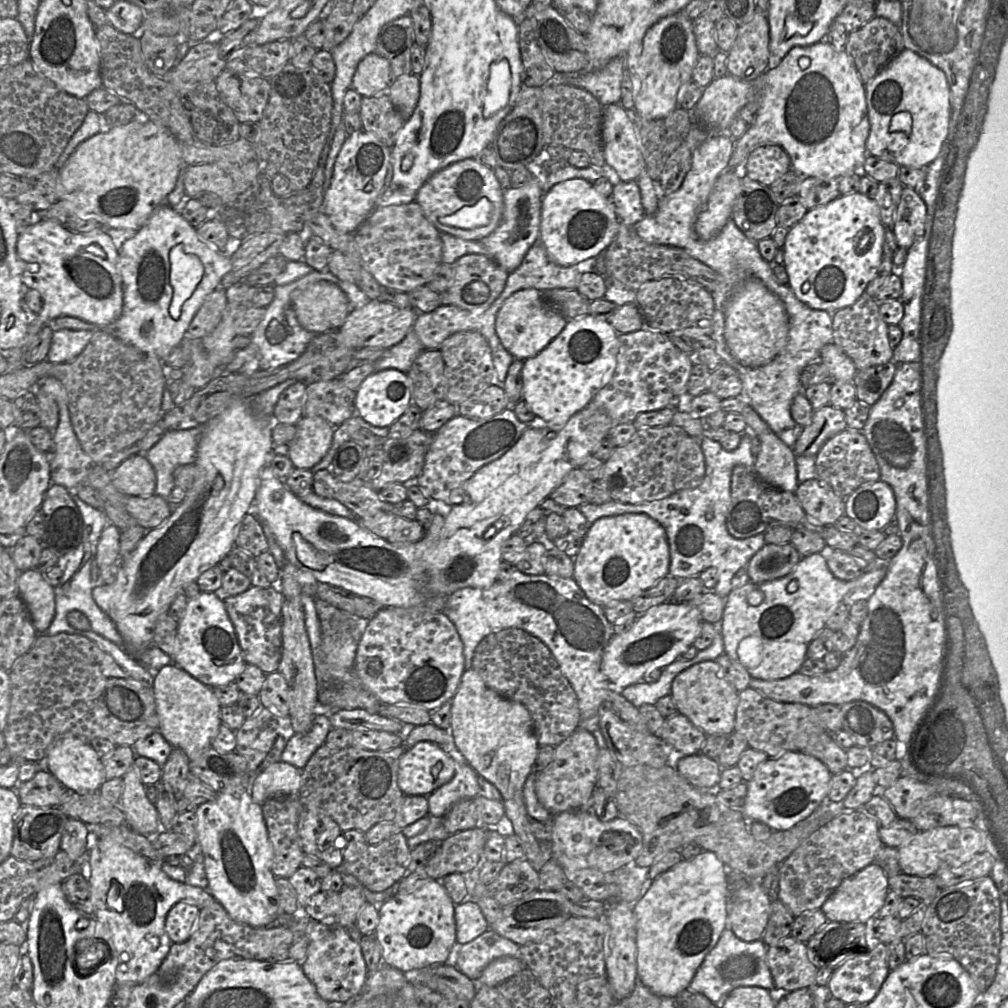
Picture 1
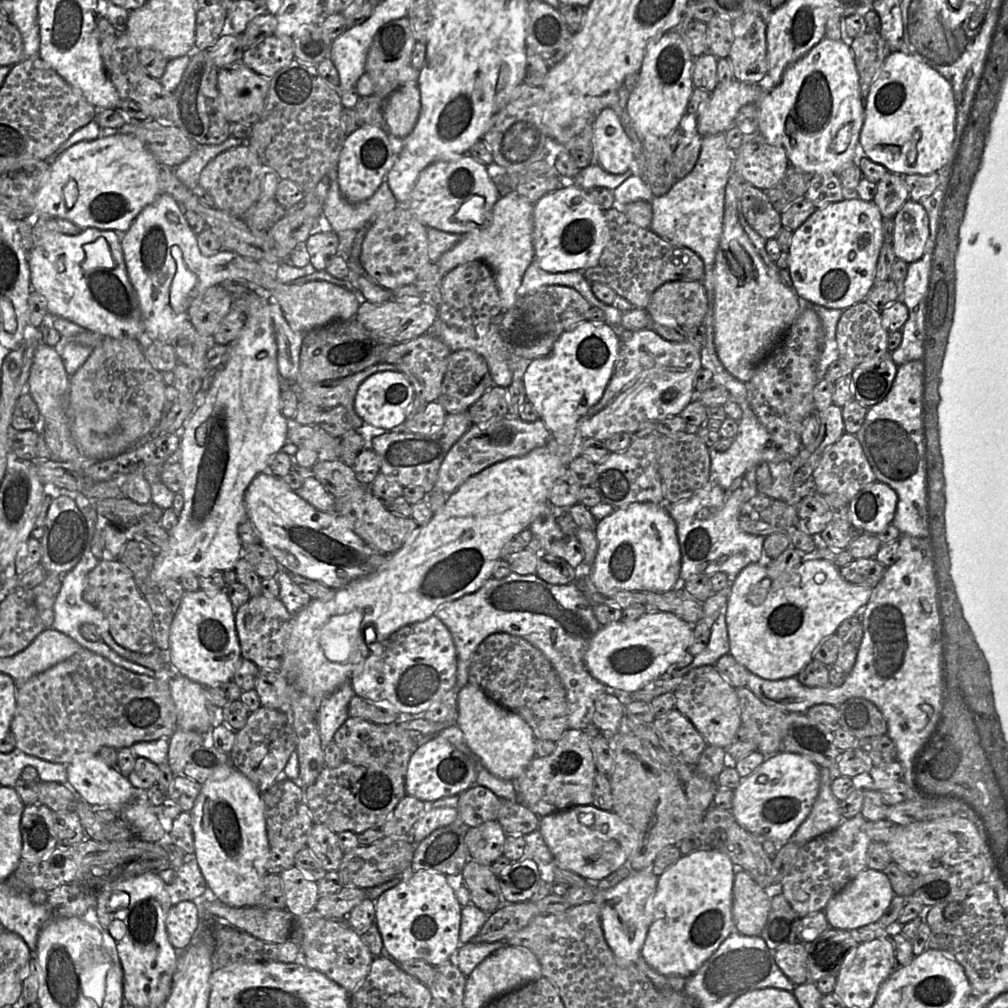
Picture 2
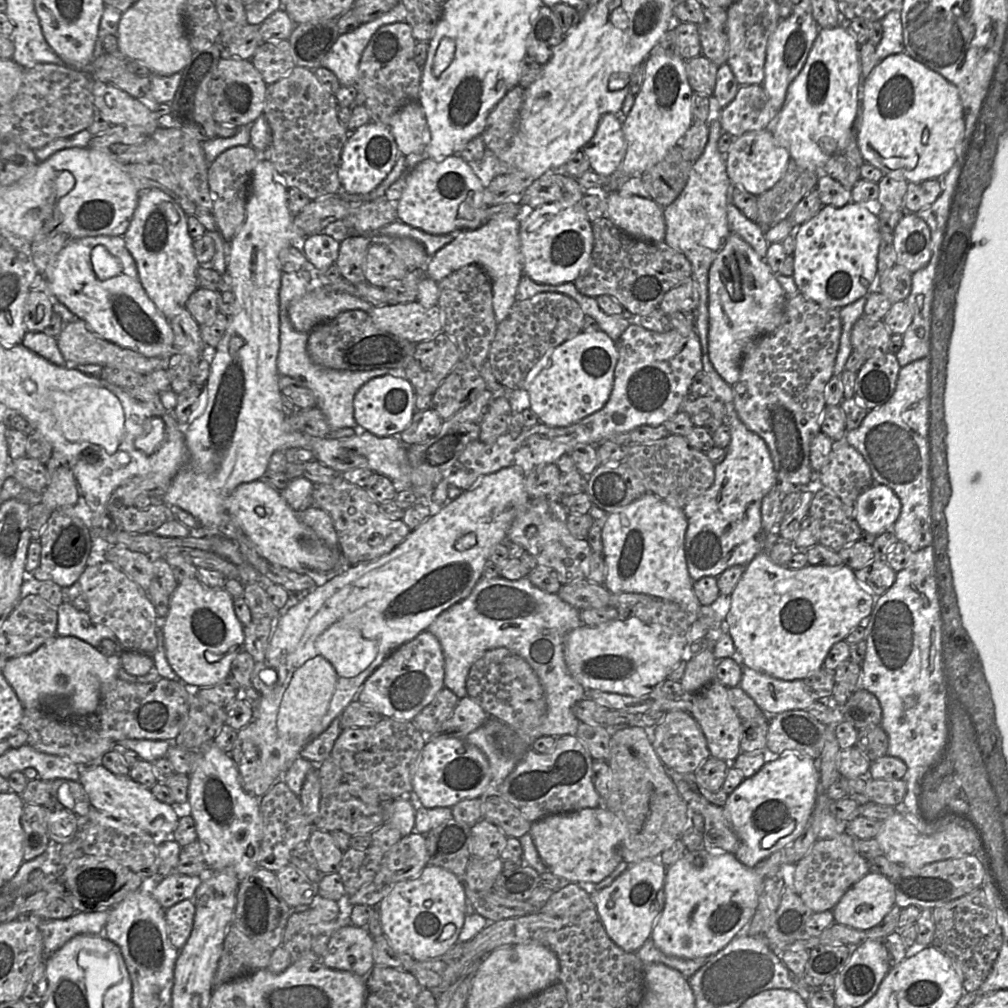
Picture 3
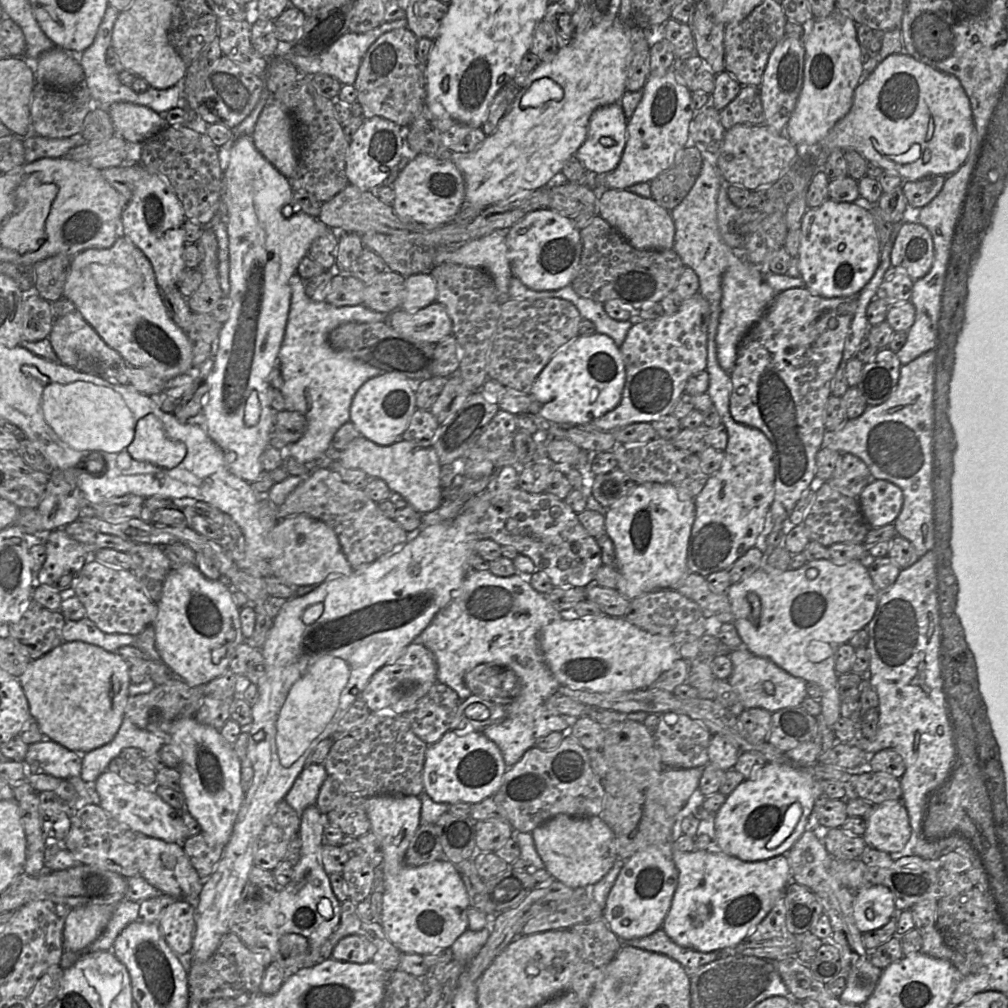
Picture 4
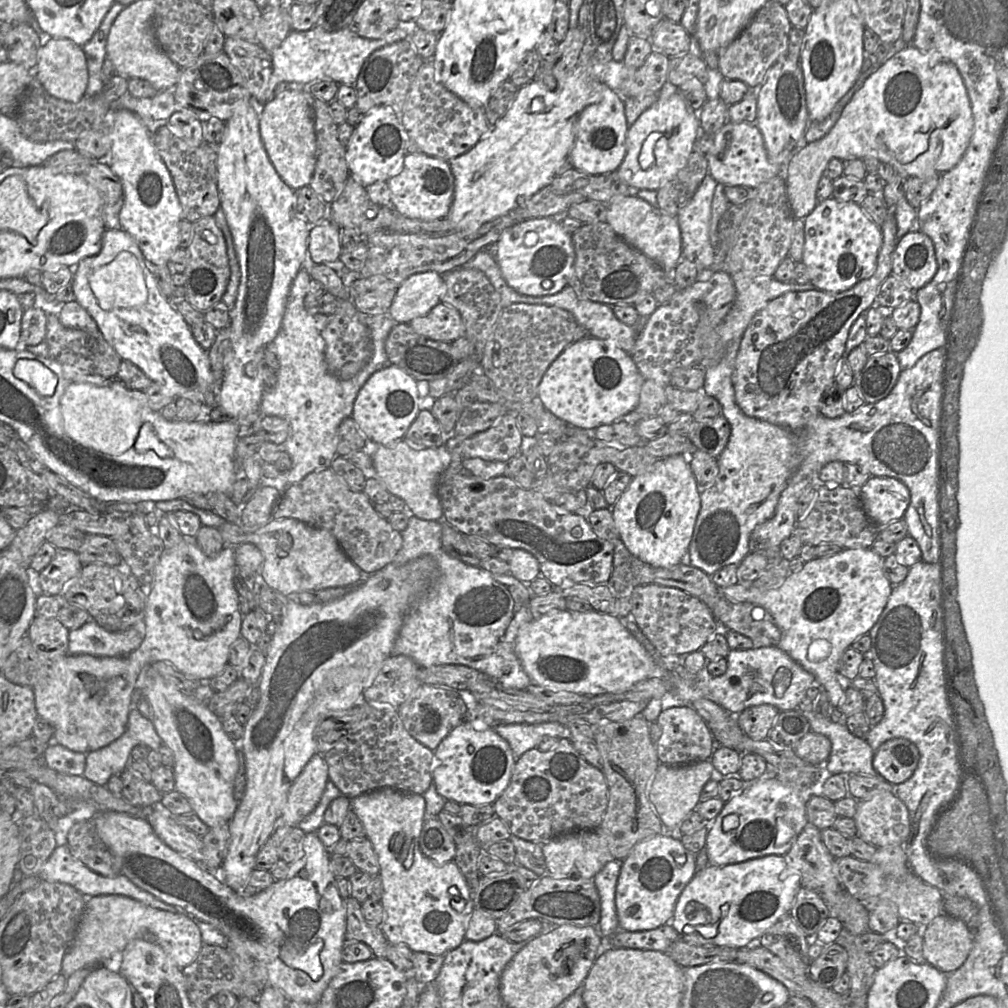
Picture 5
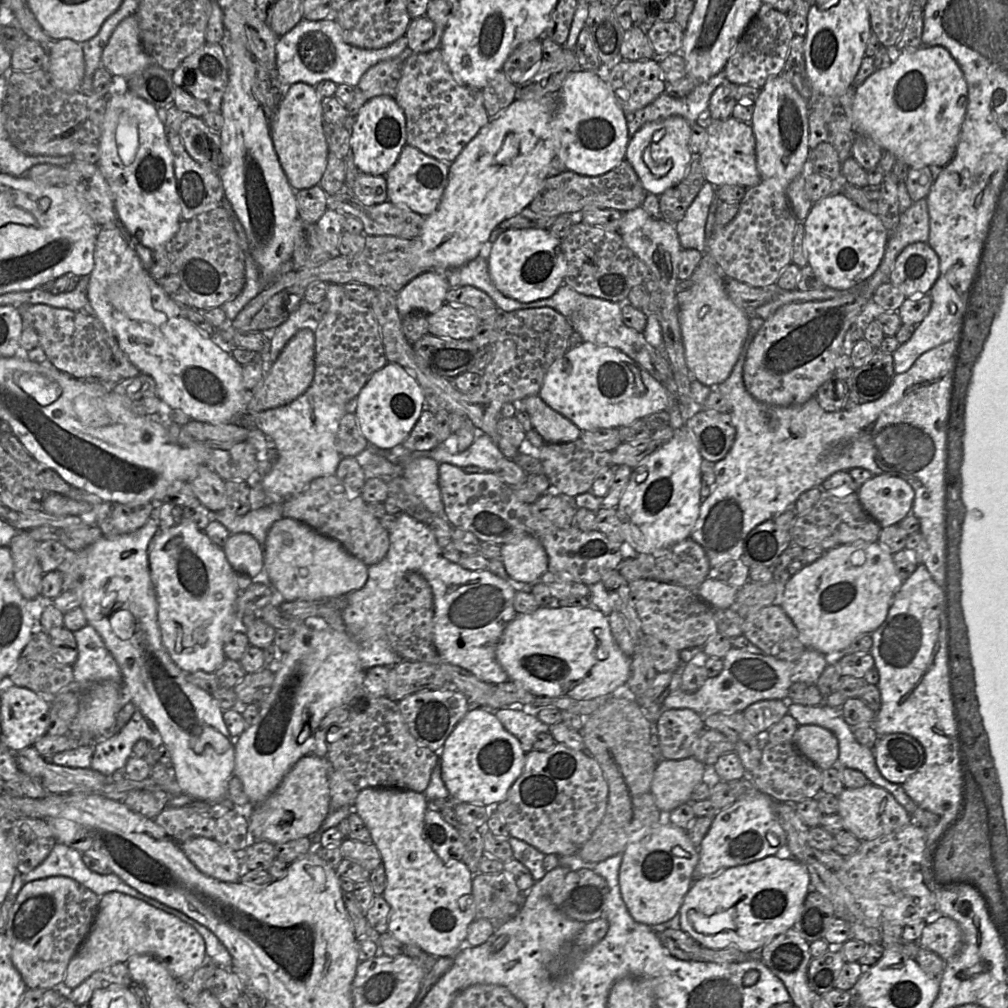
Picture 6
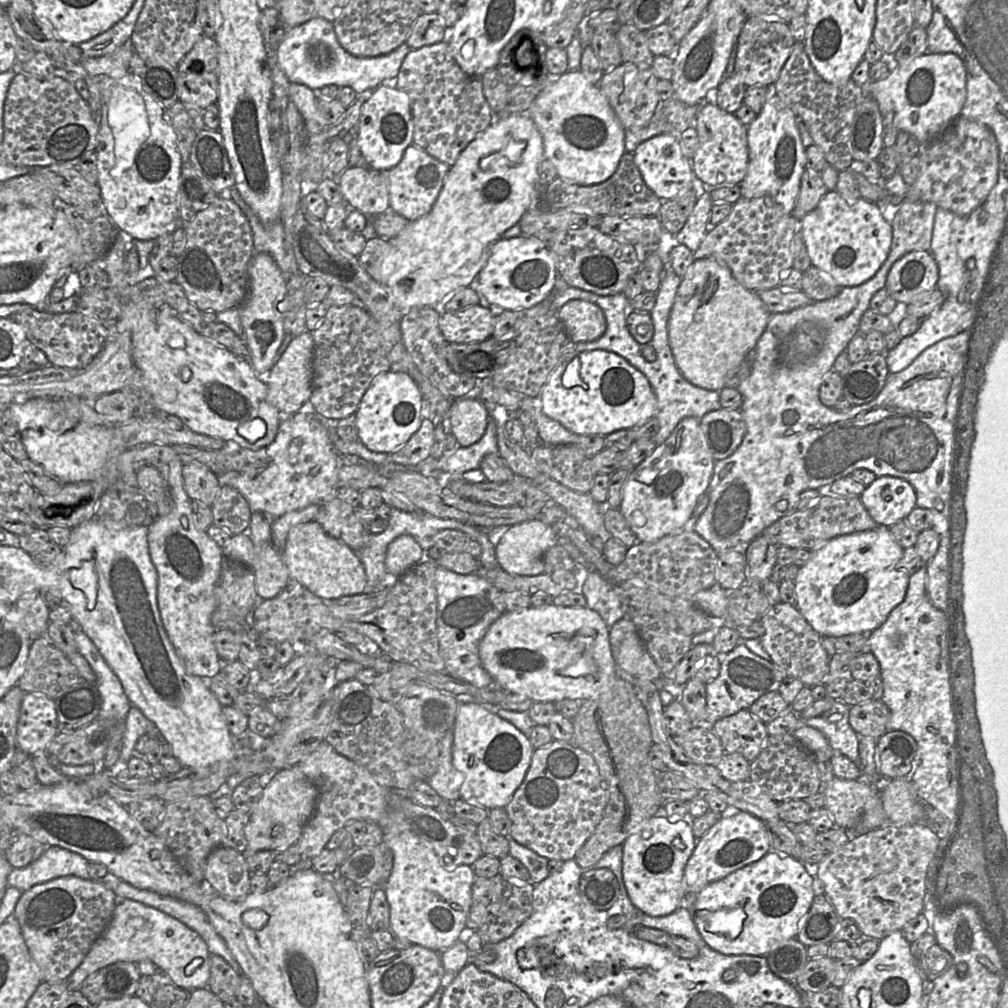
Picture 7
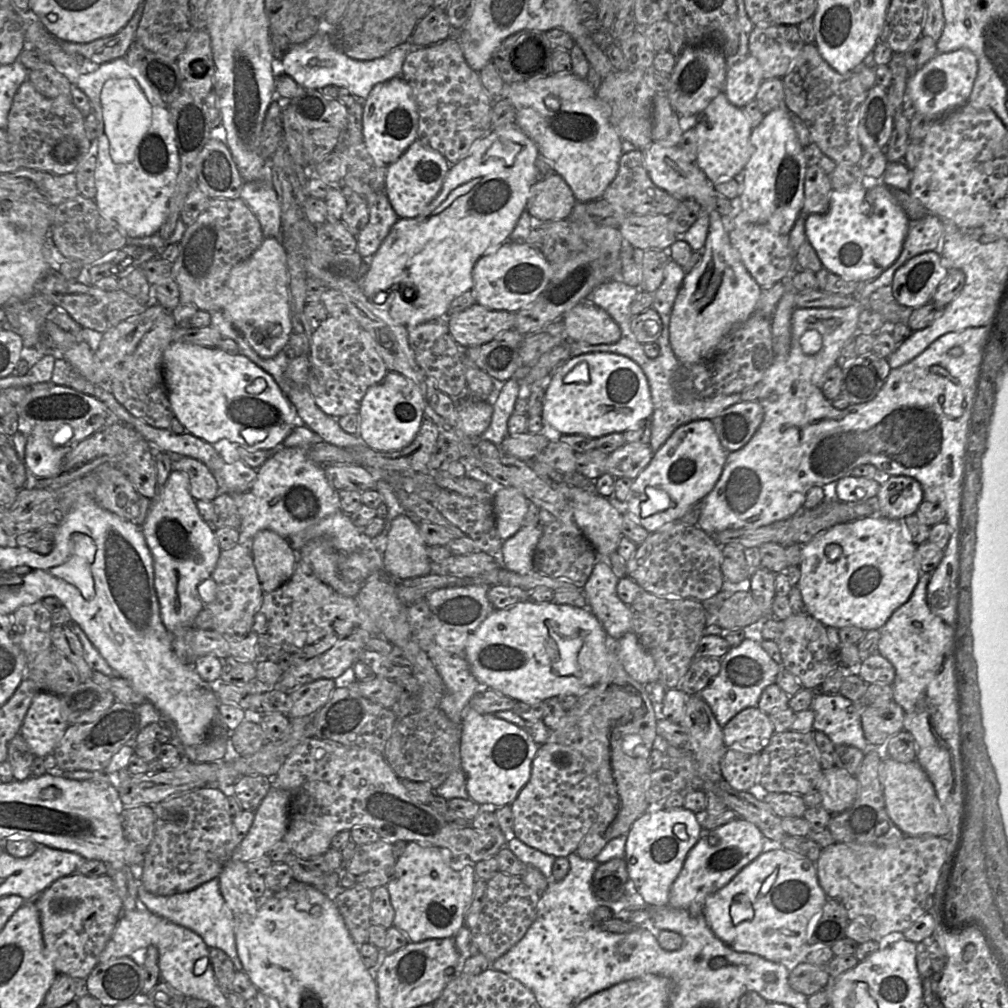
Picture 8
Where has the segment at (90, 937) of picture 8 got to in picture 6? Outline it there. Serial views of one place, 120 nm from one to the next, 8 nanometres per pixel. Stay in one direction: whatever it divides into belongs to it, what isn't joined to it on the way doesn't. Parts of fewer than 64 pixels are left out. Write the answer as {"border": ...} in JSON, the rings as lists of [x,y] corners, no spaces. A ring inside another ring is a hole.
{"border":[[[64,876],[24,884],[8,913],[3,932],[10,941],[12,963],[27,989],[58,989],[63,986],[67,966],[91,930],[100,898]]]}

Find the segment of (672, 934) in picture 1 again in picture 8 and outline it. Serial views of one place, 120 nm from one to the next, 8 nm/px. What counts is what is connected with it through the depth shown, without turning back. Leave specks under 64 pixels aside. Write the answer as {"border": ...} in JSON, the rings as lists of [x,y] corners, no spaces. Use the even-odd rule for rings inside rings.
{"border":[[[776,847],[763,851],[726,886],[710,895],[705,901],[703,915],[713,933],[733,950],[759,955],[783,964],[791,971],[792,967],[804,962],[813,949],[807,945],[807,927],[818,916],[827,899],[818,882],[816,864],[797,853]]]}

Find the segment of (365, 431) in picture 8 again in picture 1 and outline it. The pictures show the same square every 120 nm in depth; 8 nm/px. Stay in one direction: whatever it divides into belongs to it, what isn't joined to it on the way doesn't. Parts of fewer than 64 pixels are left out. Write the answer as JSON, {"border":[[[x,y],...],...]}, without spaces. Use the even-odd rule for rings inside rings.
{"border":[[[395,369],[374,372],[356,390],[356,415],[375,427],[389,427],[411,404],[411,381]]]}

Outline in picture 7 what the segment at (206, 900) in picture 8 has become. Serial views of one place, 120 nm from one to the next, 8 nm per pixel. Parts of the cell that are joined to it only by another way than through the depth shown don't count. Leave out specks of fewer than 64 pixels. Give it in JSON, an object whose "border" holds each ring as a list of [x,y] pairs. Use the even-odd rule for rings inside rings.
{"border":[[[109,873],[101,881],[111,888],[120,900],[138,901],[184,923],[201,936],[210,954],[221,956],[234,971],[242,971],[225,941],[215,931],[205,913],[197,906],[171,896],[136,888]]]}

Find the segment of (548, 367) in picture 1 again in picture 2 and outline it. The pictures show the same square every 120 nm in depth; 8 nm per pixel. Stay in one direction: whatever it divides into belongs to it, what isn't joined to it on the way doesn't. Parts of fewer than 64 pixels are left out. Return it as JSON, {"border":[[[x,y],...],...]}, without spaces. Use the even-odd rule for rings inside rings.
{"border":[[[586,320],[561,334],[547,355],[531,361],[523,376],[526,401],[532,405],[538,419],[551,433],[551,439],[546,444],[551,452],[562,457],[569,456],[569,448],[576,434],[577,423],[603,397],[613,374],[618,352],[618,329],[607,323],[592,323]]]}

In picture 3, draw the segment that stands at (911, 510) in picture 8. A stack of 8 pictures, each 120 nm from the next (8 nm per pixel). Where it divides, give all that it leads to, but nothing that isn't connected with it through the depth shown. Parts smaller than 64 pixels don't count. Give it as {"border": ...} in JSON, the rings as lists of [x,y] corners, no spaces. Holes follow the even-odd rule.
{"border":[[[879,483],[859,495],[853,507],[861,530],[877,536],[892,529],[901,511],[898,496]]]}

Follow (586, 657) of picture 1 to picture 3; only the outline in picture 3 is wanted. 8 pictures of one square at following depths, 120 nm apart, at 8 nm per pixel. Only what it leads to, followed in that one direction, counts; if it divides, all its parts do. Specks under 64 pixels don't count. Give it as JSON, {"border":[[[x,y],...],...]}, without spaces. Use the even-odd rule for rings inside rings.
{"border":[[[499,576],[491,579],[482,577],[466,598],[442,612],[428,630],[438,639],[443,651],[444,685],[459,699],[467,696],[466,682],[471,666],[486,651],[505,647],[529,663],[541,681],[547,701],[547,714],[544,722],[528,733],[528,746],[532,749],[533,742],[542,736],[576,735],[580,721],[574,715],[572,708],[577,701],[586,698],[587,690],[569,672],[564,651],[568,634],[580,625],[582,625],[580,611],[562,600],[558,594],[541,590],[527,577],[510,580]]]}

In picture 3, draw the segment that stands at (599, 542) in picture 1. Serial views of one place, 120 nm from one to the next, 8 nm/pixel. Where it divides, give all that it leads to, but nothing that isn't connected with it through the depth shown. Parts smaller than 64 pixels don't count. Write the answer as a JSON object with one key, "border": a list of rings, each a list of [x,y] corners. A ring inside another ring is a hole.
{"border":[[[647,492],[617,512],[608,515],[602,527],[603,556],[606,564],[604,586],[611,593],[645,593],[673,601],[688,615],[698,615],[700,602],[693,590],[685,556],[687,518],[682,508],[670,506],[657,495]]]}

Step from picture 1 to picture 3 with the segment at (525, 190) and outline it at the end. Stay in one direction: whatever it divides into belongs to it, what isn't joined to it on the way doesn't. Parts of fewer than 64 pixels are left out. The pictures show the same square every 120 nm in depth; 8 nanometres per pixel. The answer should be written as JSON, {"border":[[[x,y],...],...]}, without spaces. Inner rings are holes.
{"border":[[[493,216],[477,229],[457,232],[449,244],[430,258],[425,276],[438,283],[465,266],[480,266],[492,283],[492,305],[496,323],[499,324],[516,302],[516,292],[523,275],[520,222],[521,217]]]}

